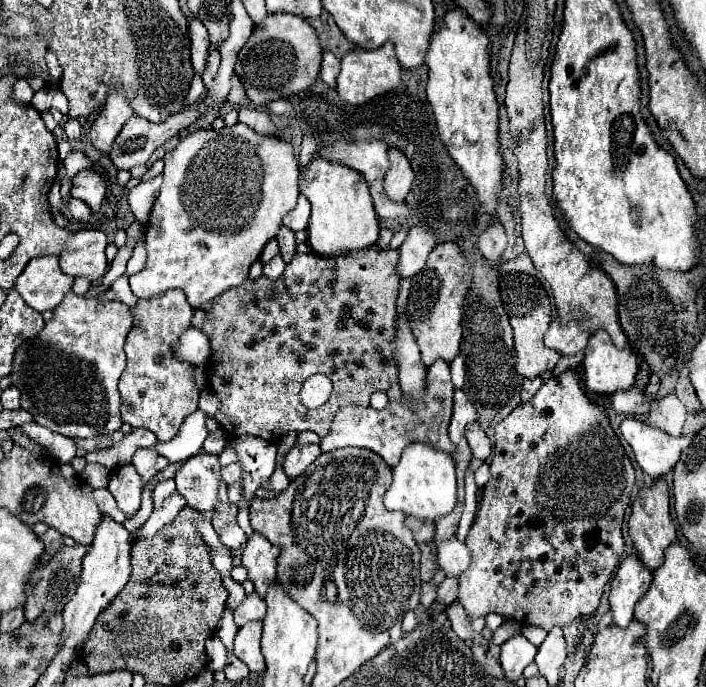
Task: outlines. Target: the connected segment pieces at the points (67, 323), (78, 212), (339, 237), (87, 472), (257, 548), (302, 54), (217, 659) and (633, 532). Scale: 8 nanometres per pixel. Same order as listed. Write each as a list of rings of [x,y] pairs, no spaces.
[[[70,291],[64,297],[64,301],[54,309],[54,317],[44,325],[42,333],[20,345],[20,349],[14,355],[10,385],[18,387],[22,393],[20,407],[28,409],[28,413],[32,413],[38,425],[72,439],[98,437],[104,433],[118,431],[122,425],[118,381],[126,369],[124,341],[130,327],[132,313],[128,305],[98,297],[80,297],[74,291]]]
[[[70,199],[68,201],[68,209],[70,209],[70,217],[74,219],[74,221],[80,221],[80,223],[88,223],[90,221],[90,217],[92,217],[92,211],[88,209],[88,205],[84,203],[84,201],[80,201],[80,199]]]
[[[320,155],[302,171],[300,191],[312,203],[312,215],[308,223],[308,243],[318,255],[340,255],[348,251],[368,249],[376,245],[380,237],[380,223],[374,213],[374,205],[360,173],[348,169],[346,165],[330,163]]]
[[[88,463],[86,469],[80,473],[80,477],[84,477],[84,481],[88,481],[88,485],[92,485],[94,489],[106,489],[108,487],[108,469],[104,469],[102,465],[94,465]]]
[[[254,533],[242,553],[242,565],[248,571],[248,579],[254,583],[256,593],[266,597],[268,587],[276,581],[276,557],[280,547],[274,547],[266,537]]]
[[[274,13],[254,27],[250,39],[238,53],[236,75],[240,77],[250,101],[258,107],[266,107],[272,101],[288,99],[310,89],[320,75],[320,63],[322,47],[310,21],[292,13]]]
[[[212,635],[206,641],[206,653],[208,653],[208,667],[212,667],[212,671],[224,671],[227,664],[227,650],[217,635]]]
[[[658,479],[652,483],[652,487],[642,487],[636,501],[632,503],[632,515],[628,521],[628,533],[634,545],[636,555],[640,561],[650,569],[658,569],[664,561],[664,551],[676,541],[676,523],[670,517],[668,507],[668,487],[664,479]]]

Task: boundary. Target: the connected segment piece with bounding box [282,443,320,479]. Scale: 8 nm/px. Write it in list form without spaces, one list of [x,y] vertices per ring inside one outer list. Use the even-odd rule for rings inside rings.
[[[296,443],[292,449],[290,449],[290,453],[286,455],[286,459],[284,459],[284,471],[286,471],[286,475],[290,477],[290,479],[294,479],[294,477],[298,477],[300,473],[304,473],[304,469],[312,463],[312,461],[316,461],[316,457],[318,457],[318,445],[302,445],[302,443]]]

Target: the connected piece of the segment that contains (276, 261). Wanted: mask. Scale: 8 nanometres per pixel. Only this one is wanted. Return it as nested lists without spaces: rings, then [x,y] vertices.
[[[276,255],[270,263],[266,263],[264,265],[264,275],[266,277],[270,277],[270,279],[278,279],[282,273],[284,273],[284,261],[282,261],[282,257],[280,255]]]

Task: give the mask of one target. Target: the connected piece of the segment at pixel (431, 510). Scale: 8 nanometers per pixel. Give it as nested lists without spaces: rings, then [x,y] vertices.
[[[424,443],[408,445],[400,463],[392,467],[392,485],[384,495],[384,505],[390,511],[402,511],[426,521],[448,515],[456,507],[456,473],[452,457]]]

